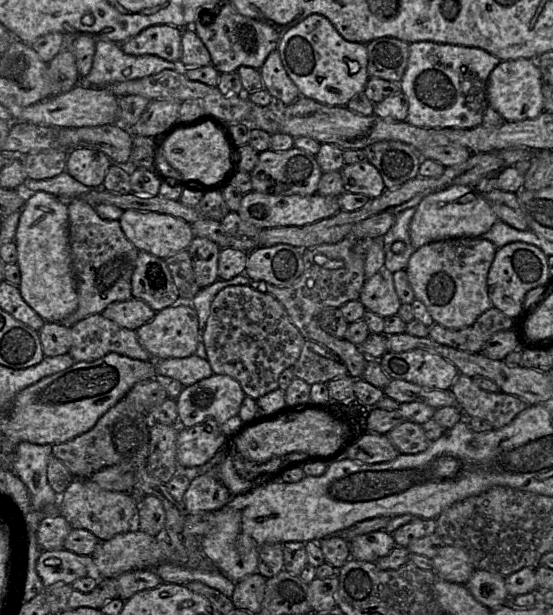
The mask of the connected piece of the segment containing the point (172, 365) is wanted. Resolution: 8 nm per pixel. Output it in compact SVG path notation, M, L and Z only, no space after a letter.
M195 354L184 358L155 360L155 371L156 375L173 378L184 387L191 386L214 374L208 360Z

